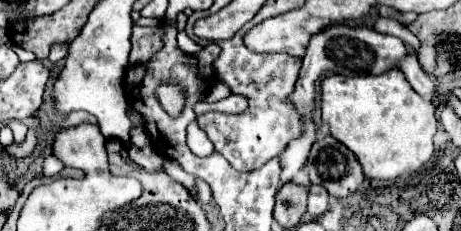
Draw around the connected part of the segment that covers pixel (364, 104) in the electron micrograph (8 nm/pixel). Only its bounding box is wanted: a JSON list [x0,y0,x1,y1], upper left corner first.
[322,69,436,179]

